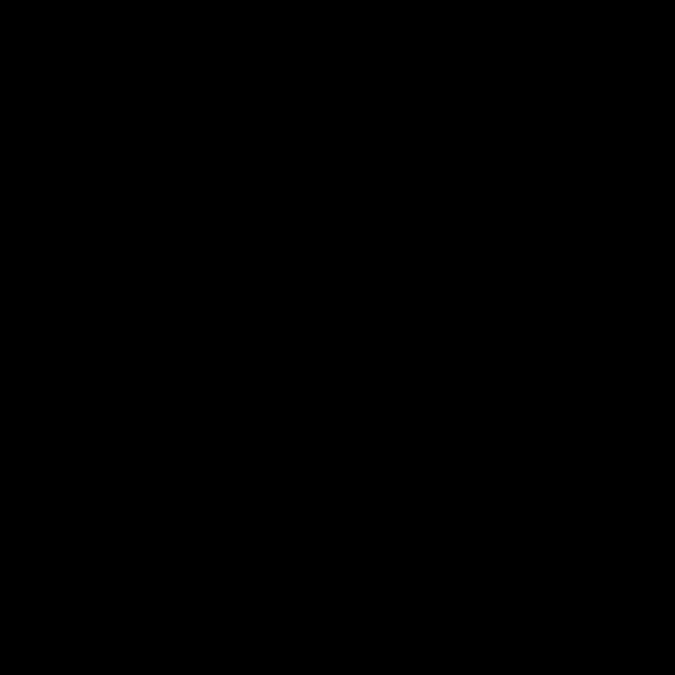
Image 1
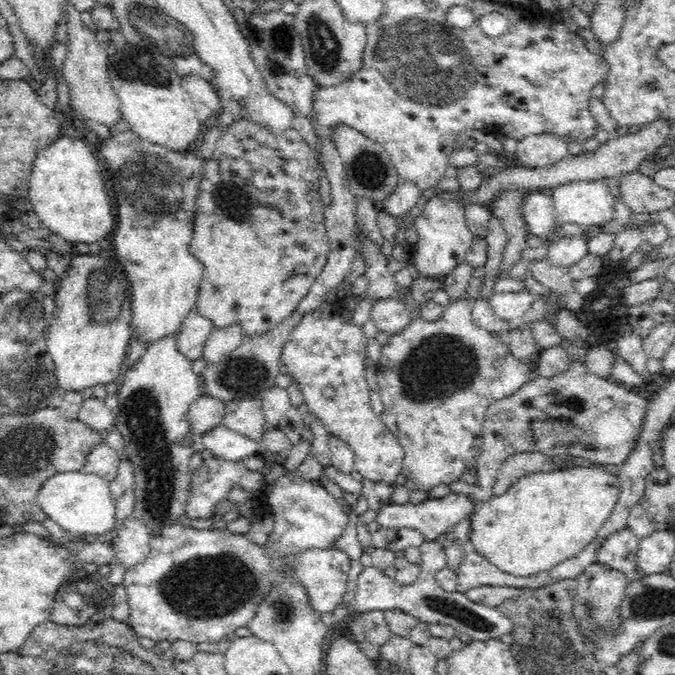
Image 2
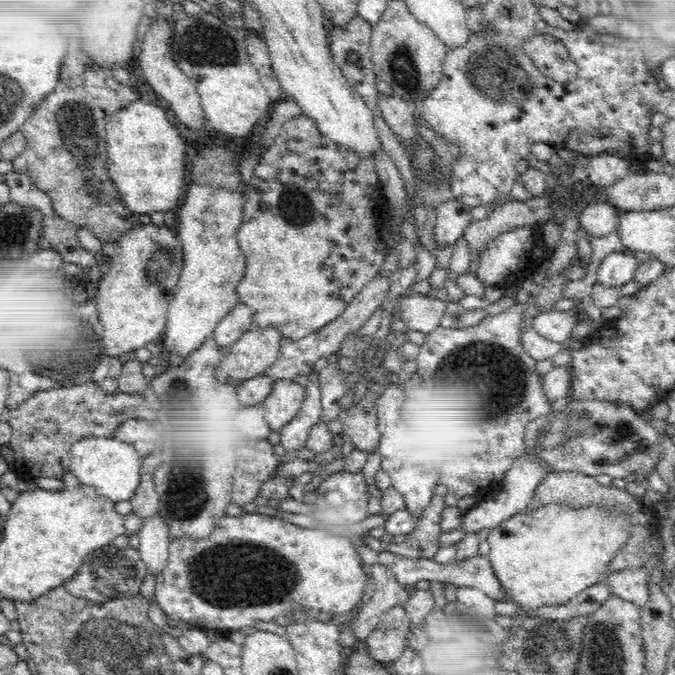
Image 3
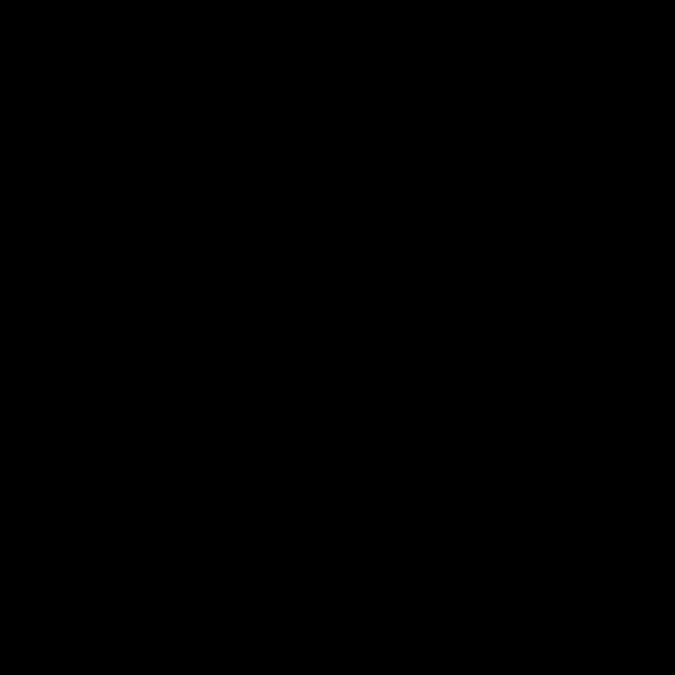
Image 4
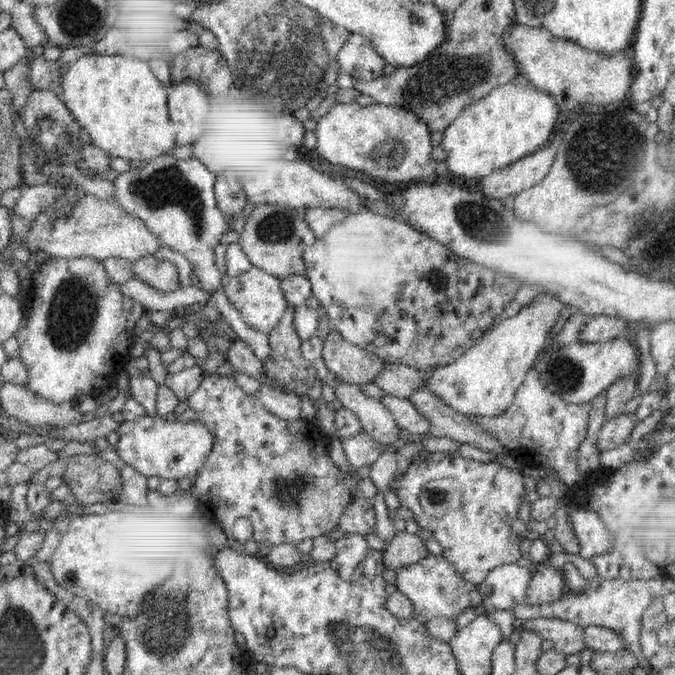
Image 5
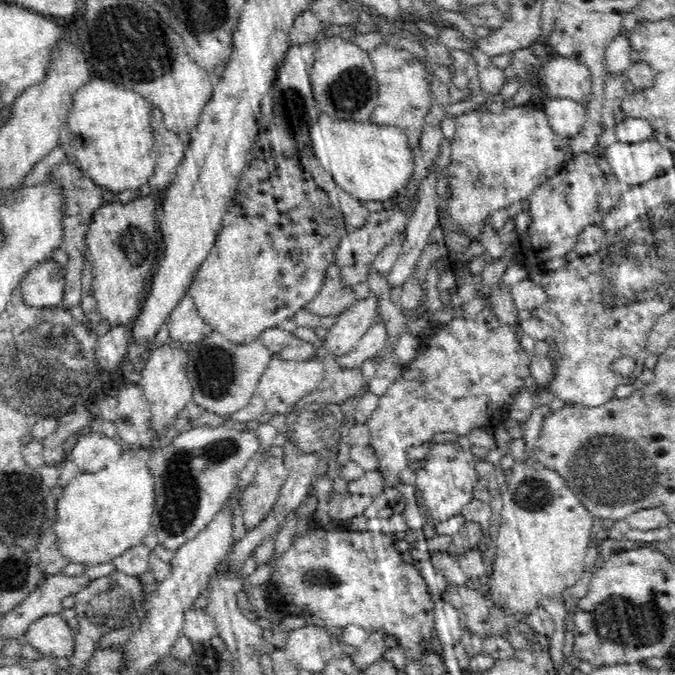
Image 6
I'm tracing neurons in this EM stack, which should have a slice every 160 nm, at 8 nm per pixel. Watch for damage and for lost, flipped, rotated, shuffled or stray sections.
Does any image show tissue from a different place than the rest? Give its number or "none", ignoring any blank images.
none

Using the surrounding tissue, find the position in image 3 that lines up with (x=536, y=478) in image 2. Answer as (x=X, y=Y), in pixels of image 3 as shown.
(x=567, y=497)

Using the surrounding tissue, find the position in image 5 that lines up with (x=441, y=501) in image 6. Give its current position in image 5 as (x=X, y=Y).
(x=138, y=452)

